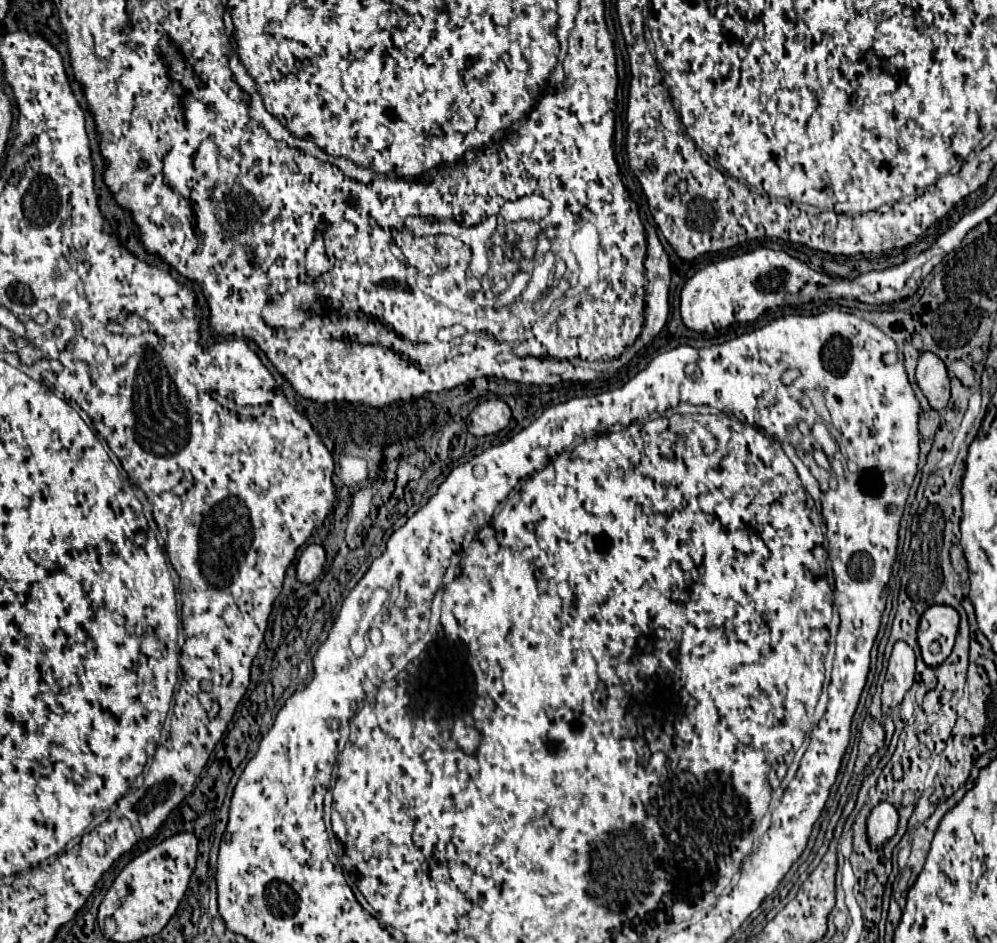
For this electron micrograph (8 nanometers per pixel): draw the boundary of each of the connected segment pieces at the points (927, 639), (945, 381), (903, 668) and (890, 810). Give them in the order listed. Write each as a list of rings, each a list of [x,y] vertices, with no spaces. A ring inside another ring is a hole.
[[[933,605],[923,613],[917,631],[917,643],[927,667],[935,669],[949,657],[957,629],[959,629],[959,613],[947,605]],[[933,641],[941,645],[941,651],[935,655],[929,651],[929,645]]]
[[[921,353],[917,363],[917,385],[935,411],[949,403],[949,377],[943,361],[933,353]]]
[[[897,641],[887,665],[887,677],[883,683],[883,715],[891,715],[903,695],[909,691],[915,679],[915,653],[905,641]]]
[[[879,803],[871,811],[869,823],[867,823],[867,835],[869,835],[869,843],[873,849],[883,847],[885,841],[895,835],[897,821],[899,821],[897,809],[891,803]]]

